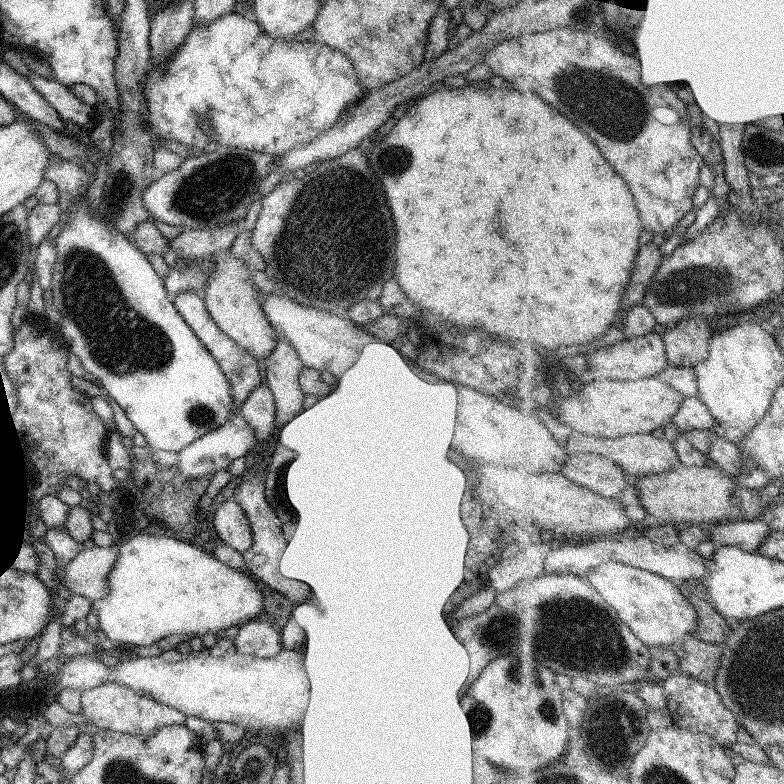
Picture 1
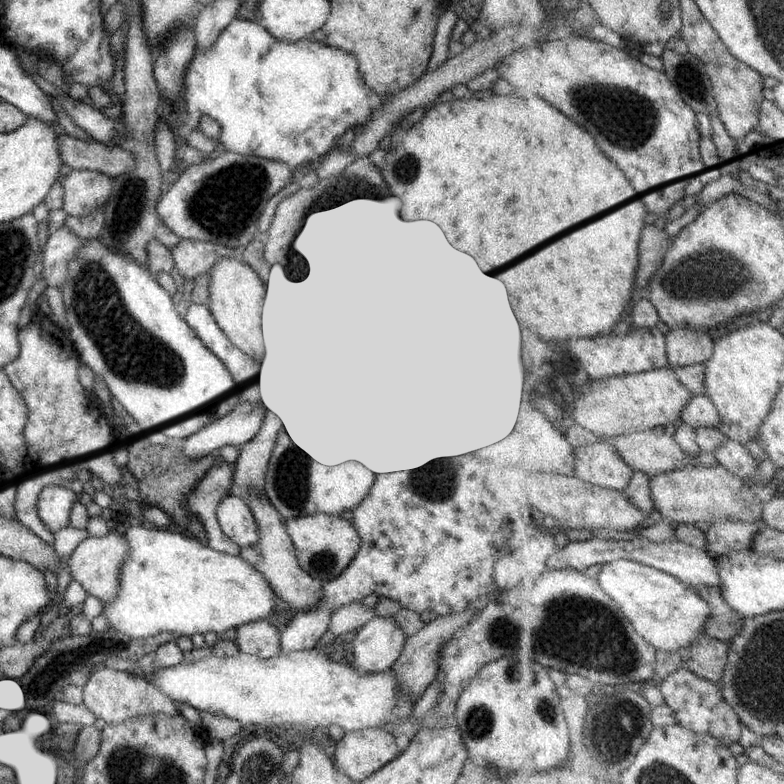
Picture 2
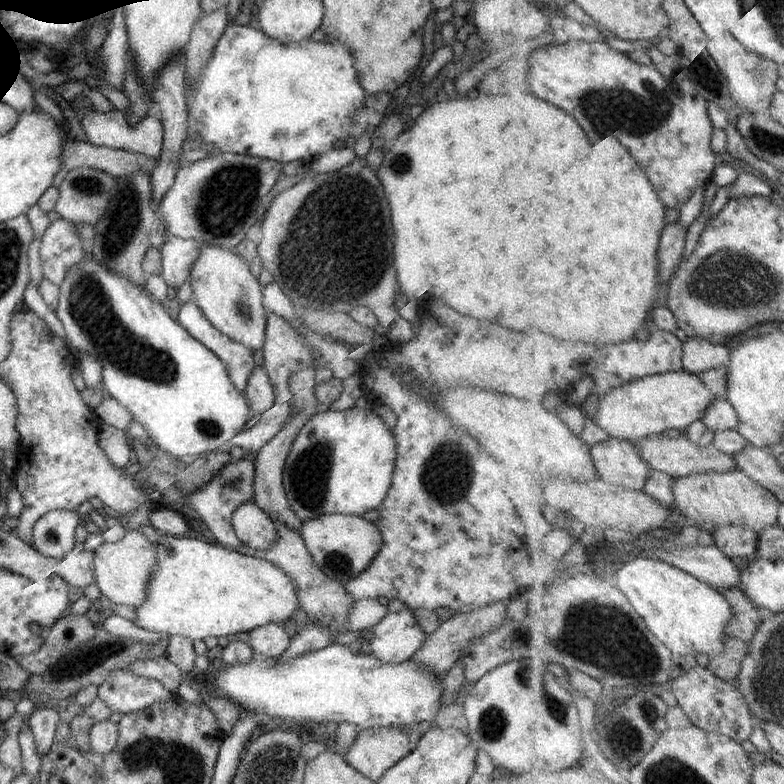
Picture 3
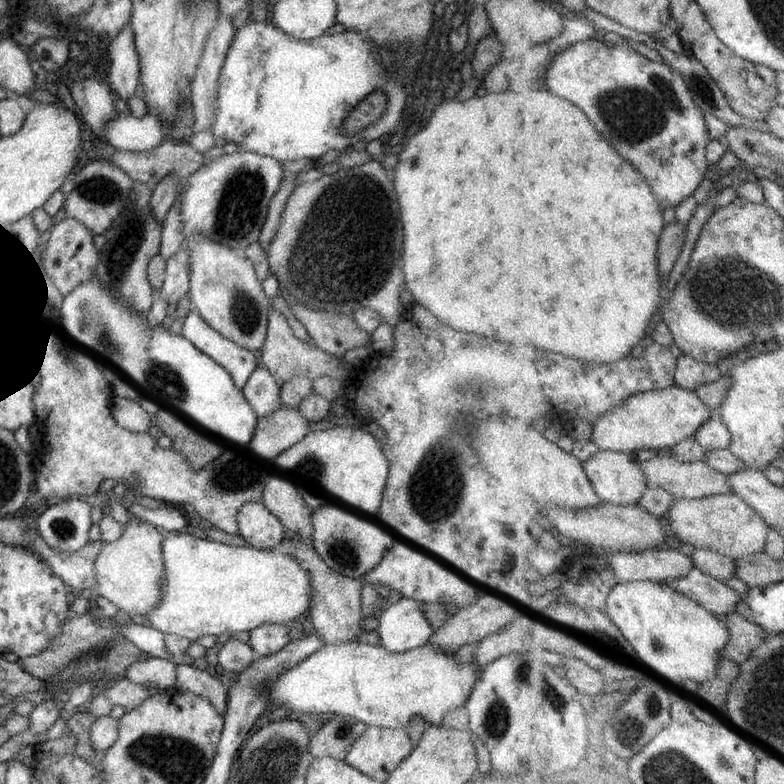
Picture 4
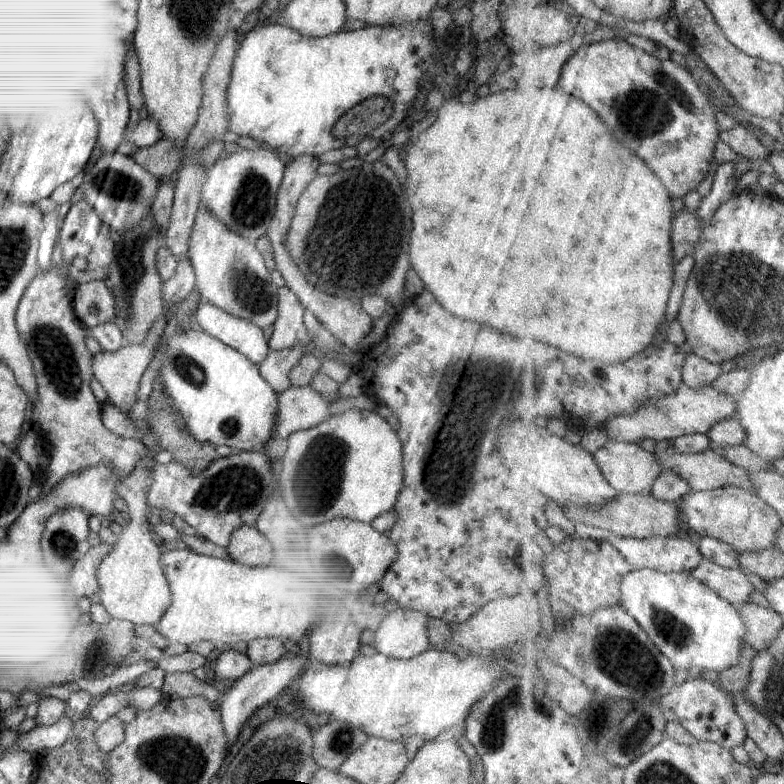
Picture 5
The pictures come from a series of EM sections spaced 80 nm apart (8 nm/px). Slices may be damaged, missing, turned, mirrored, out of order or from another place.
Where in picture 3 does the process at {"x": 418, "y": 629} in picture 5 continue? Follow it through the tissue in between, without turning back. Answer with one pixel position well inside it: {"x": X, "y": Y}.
{"x": 395, "y": 639}

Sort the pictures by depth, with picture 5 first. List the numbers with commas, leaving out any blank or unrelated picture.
5, 4, 3, 2, 1

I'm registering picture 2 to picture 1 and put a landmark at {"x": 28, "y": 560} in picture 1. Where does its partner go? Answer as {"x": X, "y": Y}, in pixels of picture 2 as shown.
{"x": 23, "y": 548}

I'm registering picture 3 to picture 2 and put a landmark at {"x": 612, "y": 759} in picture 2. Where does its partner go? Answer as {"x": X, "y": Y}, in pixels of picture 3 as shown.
{"x": 621, "y": 756}

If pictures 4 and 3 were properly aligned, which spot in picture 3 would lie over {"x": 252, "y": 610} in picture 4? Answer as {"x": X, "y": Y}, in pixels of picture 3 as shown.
{"x": 254, "y": 614}

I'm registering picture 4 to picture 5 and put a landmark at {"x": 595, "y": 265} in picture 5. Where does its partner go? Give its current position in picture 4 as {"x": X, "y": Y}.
{"x": 592, "y": 270}

